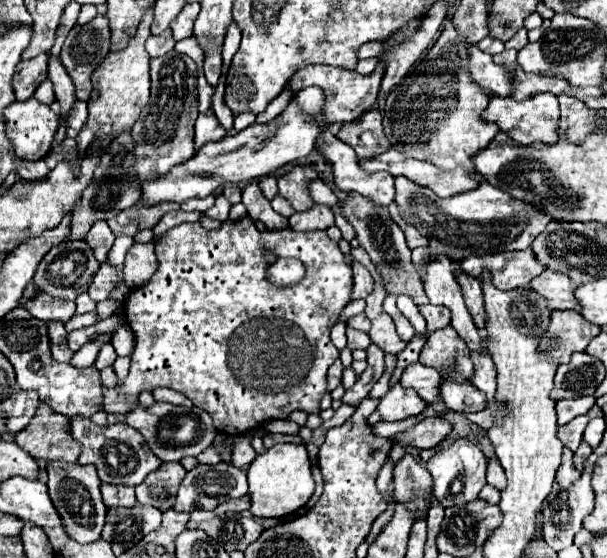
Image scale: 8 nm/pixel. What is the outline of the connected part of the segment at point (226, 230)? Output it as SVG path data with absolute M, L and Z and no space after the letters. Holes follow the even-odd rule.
M244 217L242 221L226 221L220 229L208 231L200 223L182 223L178 227L172 227L166 231L158 241L156 241L156 257L158 257L158 271L152 275L152 279L138 287L132 289L124 301L124 319L128 327L134 331L136 337L136 349L132 353L132 367L128 377L121 381L116 389L104 389L104 411L108 413L128 413L134 405L138 403L138 395L142 389L154 389L154 387L170 387L178 393L184 393L196 407L206 409L212 419L214 427L230 437L236 437L240 433L258 429L262 425L256 423L266 423L272 419L286 419L294 409L302 409L306 413L318 413L320 411L320 399L324 393L328 393L328 381L326 381L326 371L334 363L334 359L340 355L340 351L332 345L330 341L330 329L338 321L338 315L342 309L352 301L352 287L354 287L354 277L352 277L352 267L348 267L342 259L342 251L338 249L338 243L334 243L324 231L314 231L314 233L298 233L292 229L282 229L282 231L264 231L260 233L256 225L250 221L250 217ZM268 247L274 251L276 257L298 257L306 265L306 277L290 287L276 287L266 281L266 261L262 257L262 249Z

